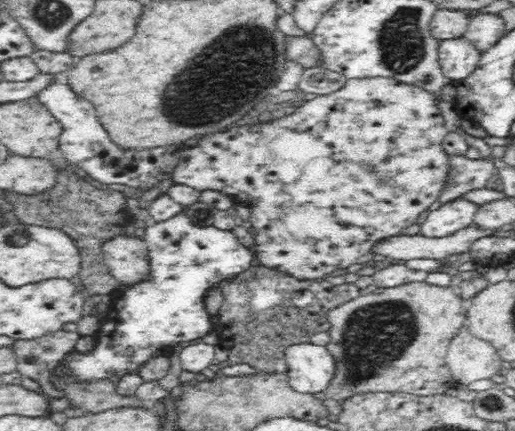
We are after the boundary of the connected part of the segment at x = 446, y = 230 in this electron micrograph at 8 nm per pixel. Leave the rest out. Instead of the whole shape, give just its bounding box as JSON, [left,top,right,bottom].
[420,199,479,237]

